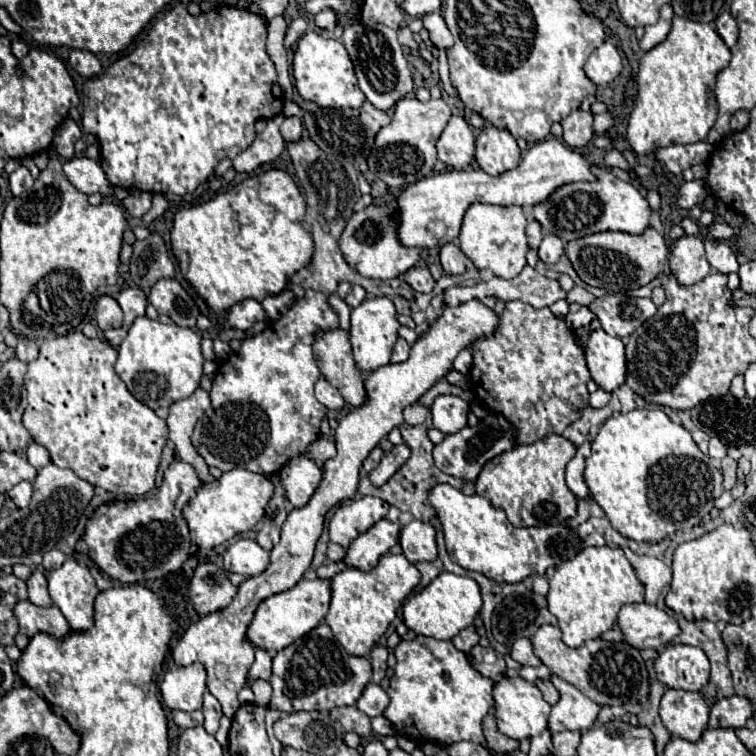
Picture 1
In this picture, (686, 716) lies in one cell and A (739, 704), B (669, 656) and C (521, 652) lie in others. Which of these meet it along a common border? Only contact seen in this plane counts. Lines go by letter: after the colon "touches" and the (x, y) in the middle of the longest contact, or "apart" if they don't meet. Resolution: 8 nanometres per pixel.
A: touches (708, 716)
B: touches (684, 689)
C: apart

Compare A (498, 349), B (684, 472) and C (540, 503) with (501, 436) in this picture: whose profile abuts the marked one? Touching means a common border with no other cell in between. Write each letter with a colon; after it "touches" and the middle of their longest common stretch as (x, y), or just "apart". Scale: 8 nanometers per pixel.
A: touches (508, 422)
B: apart
C: touches (493, 458)

